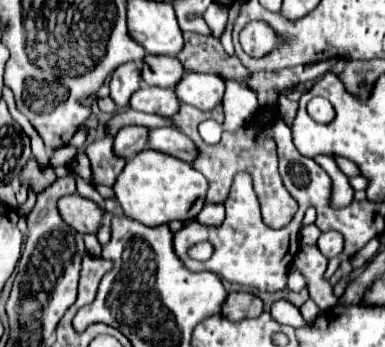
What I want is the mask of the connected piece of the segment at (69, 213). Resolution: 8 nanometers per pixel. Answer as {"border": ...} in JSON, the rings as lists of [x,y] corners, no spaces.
{"border":[[[73,194],[73,196],[65,196],[59,200],[59,212],[61,212],[61,218],[71,226],[75,228],[79,234],[93,234],[101,228],[101,220],[103,220],[103,214],[105,210],[79,196],[79,194]]]}

